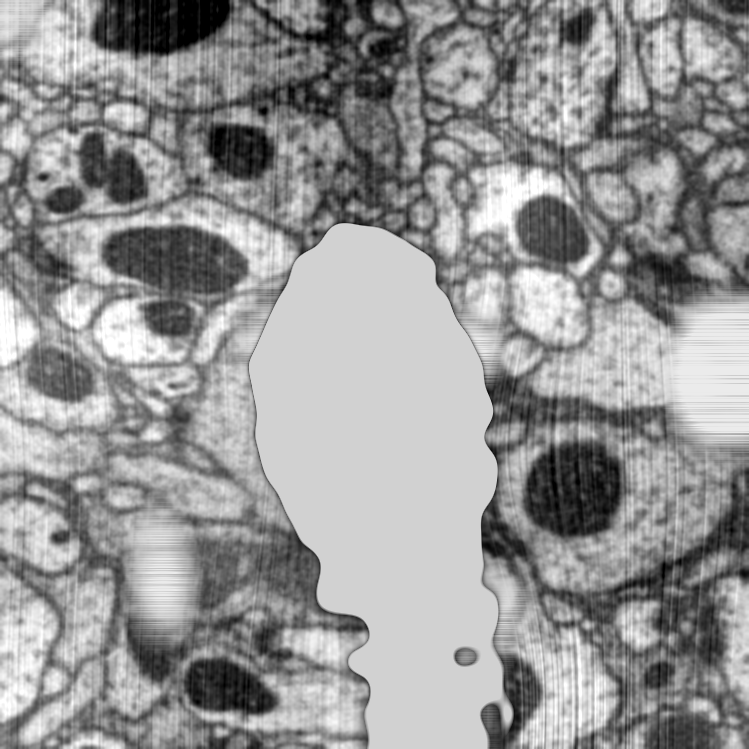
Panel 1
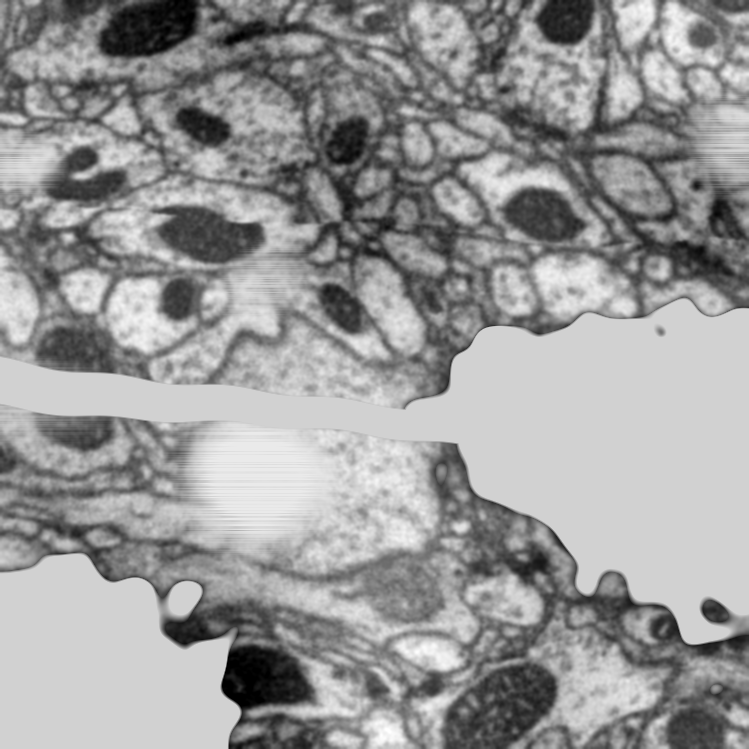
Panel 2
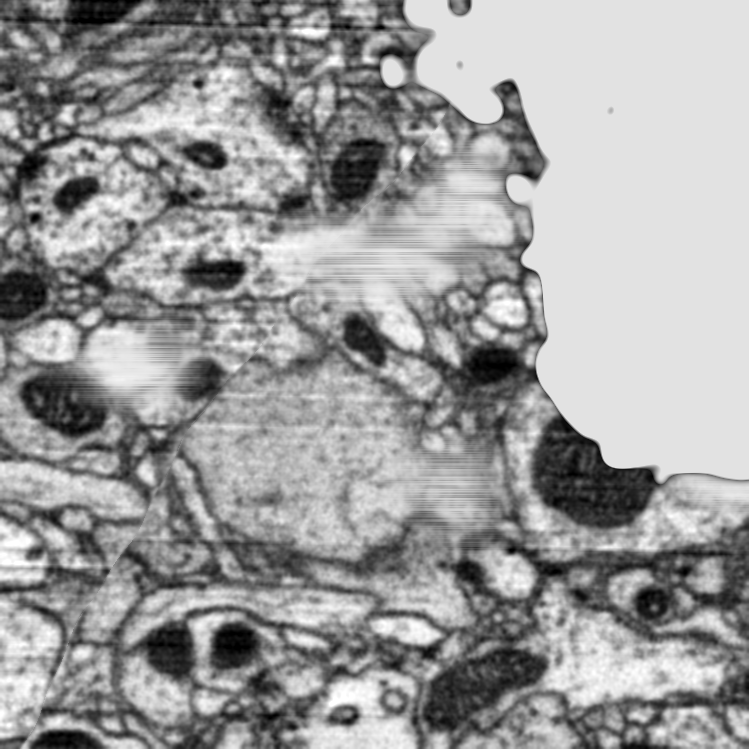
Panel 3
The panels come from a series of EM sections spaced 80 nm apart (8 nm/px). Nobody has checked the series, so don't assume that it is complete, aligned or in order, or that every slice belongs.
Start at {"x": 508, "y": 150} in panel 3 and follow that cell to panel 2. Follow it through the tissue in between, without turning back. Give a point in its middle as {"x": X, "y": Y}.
{"x": 451, "y": 143}

